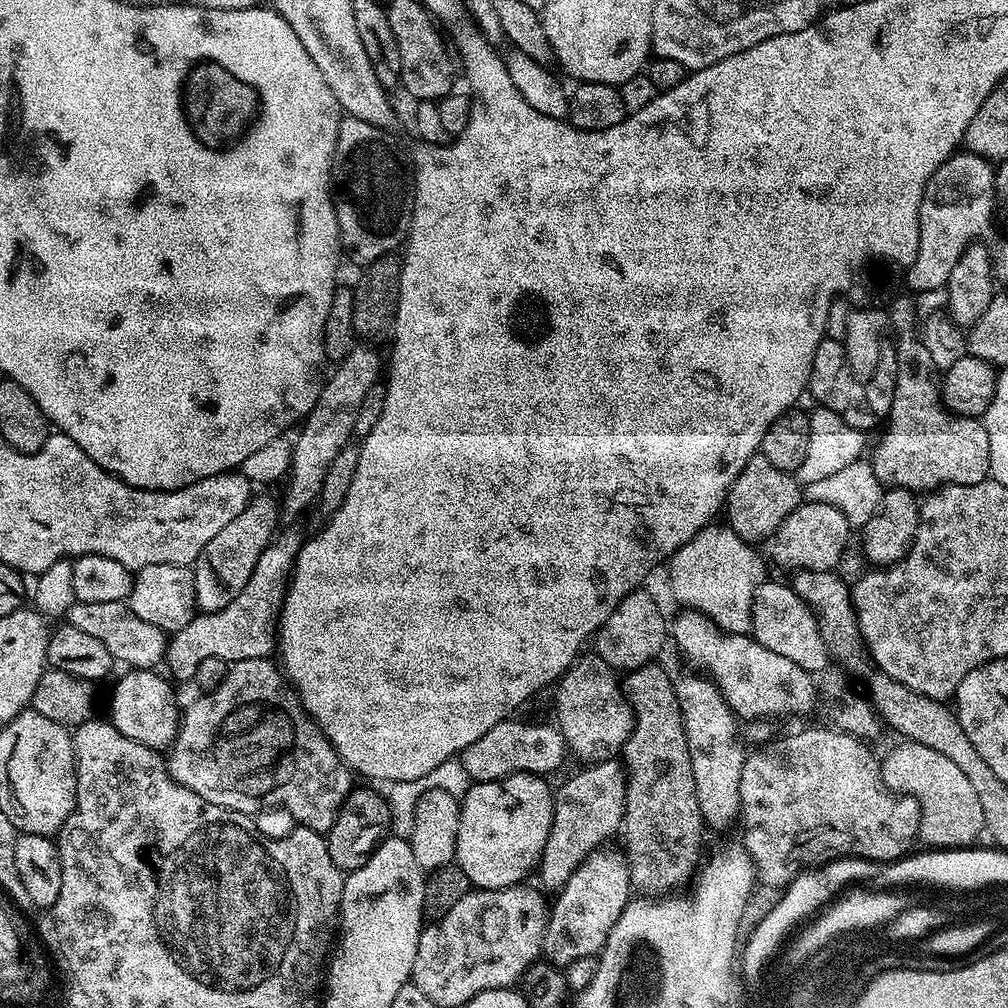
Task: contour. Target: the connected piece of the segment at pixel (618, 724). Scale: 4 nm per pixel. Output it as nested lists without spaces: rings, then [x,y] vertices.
[[[595,654],[577,656],[555,685],[556,720],[569,753],[589,765],[621,755],[632,733],[632,707],[624,697],[617,673]]]

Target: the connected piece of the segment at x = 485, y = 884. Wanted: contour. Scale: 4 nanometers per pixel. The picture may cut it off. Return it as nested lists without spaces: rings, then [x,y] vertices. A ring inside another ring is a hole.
[[[515,772],[501,780],[481,780],[473,783],[460,800],[460,821],[455,863],[466,874],[473,889],[514,887],[527,881],[539,865],[550,835],[554,788],[543,775],[534,772]]]

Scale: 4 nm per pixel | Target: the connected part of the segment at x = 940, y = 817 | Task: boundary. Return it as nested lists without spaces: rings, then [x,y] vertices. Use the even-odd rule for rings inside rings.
[[[913,740],[900,742],[897,748],[889,750],[880,760],[880,773],[884,785],[902,796],[913,796],[920,803],[920,835],[933,849],[967,849],[975,845],[980,832],[985,831],[982,802],[970,786],[970,778],[938,750],[922,746]]]

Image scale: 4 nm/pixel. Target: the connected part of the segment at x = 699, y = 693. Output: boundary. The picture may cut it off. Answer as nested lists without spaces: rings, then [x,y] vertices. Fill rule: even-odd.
[[[703,674],[676,676],[676,697],[682,710],[686,742],[690,746],[690,766],[694,766],[694,786],[705,825],[712,831],[724,829],[740,816],[740,783],[746,749],[736,737],[738,718],[720,693]]]

